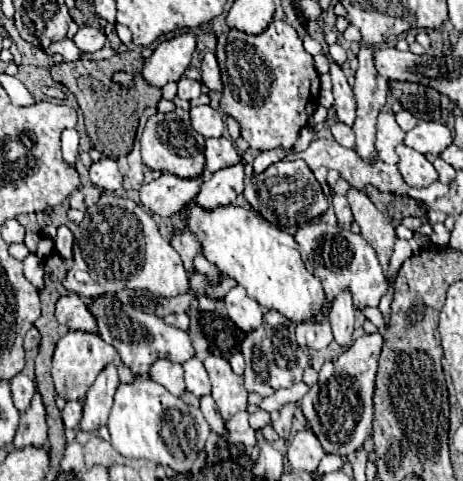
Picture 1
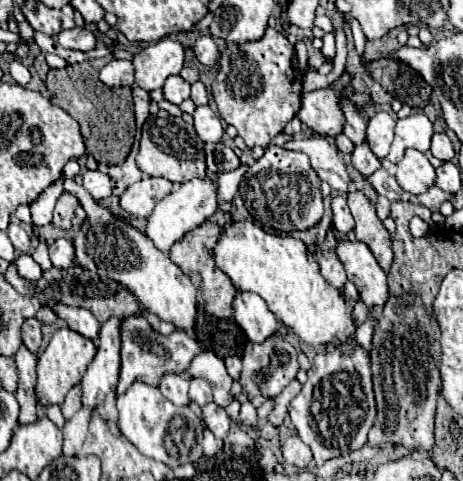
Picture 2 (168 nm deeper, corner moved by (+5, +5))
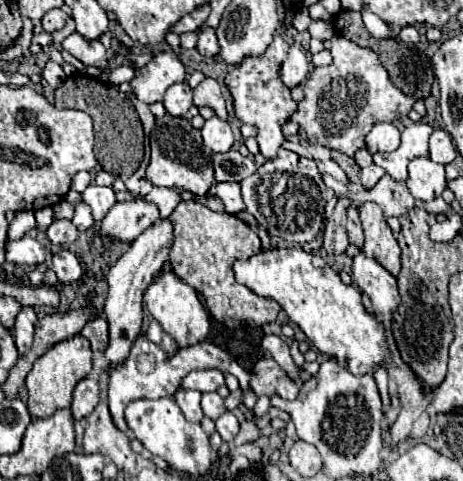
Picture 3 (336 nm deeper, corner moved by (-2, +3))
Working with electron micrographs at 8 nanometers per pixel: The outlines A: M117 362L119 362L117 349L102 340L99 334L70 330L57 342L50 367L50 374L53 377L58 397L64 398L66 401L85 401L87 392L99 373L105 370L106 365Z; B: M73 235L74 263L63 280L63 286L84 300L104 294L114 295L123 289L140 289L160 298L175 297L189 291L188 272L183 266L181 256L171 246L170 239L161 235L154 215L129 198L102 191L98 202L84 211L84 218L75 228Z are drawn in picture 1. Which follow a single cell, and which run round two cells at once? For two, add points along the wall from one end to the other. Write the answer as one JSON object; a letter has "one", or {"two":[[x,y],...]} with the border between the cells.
{"A":"one","B":"one"}

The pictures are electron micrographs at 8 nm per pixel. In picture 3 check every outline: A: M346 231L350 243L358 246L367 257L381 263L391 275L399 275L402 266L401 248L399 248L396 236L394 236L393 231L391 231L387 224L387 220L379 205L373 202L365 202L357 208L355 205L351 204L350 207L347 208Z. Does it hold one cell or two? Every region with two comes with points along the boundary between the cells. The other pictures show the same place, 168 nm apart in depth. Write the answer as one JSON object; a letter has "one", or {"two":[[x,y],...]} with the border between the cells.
{"A":{"two":[[358,208],[357,212],[363,229],[361,248]]}}

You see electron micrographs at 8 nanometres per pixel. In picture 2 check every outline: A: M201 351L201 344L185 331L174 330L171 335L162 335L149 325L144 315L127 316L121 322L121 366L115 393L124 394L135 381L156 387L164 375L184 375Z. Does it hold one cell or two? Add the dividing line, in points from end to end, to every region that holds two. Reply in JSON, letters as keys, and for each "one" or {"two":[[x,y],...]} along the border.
{"A":"one"}

